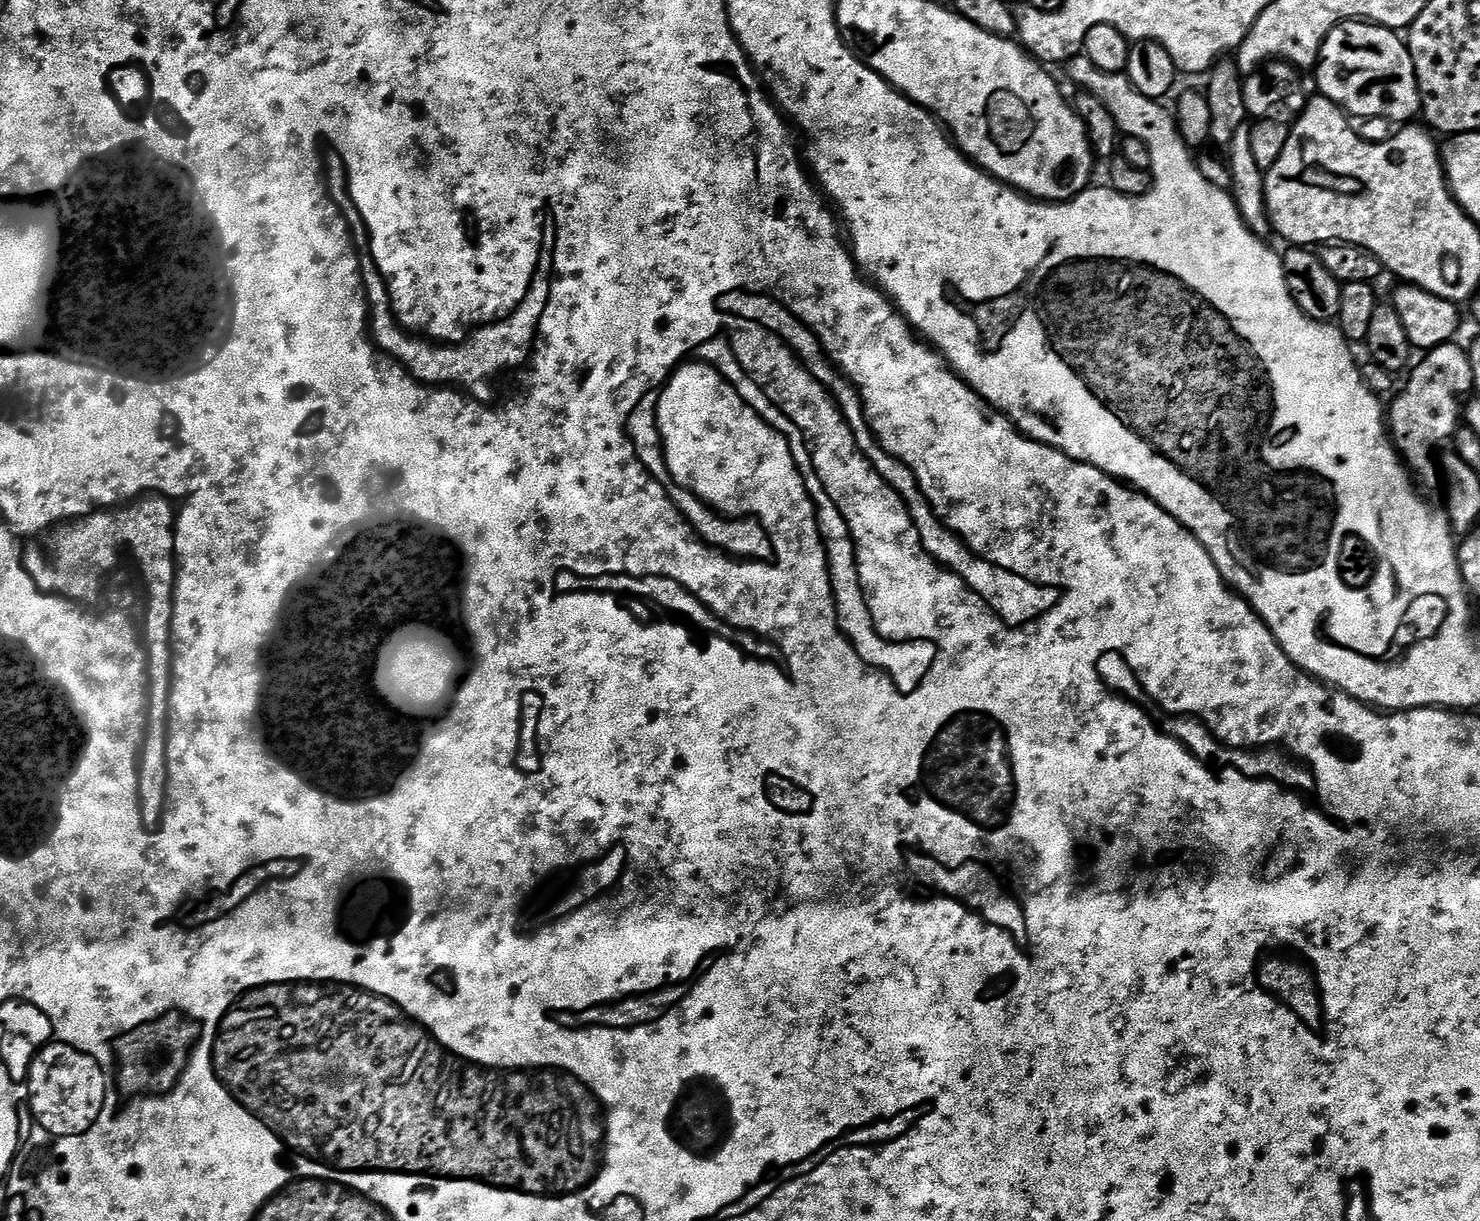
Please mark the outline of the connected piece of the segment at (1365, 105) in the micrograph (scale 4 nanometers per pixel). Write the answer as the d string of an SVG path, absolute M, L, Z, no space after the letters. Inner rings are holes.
M1346 20L1320 44L1320 58L1314 75L1319 95L1343 108L1349 117L1393 120L1404 126L1417 119L1421 111L1420 91L1408 45L1391 28L1381 28L1363 20Z

